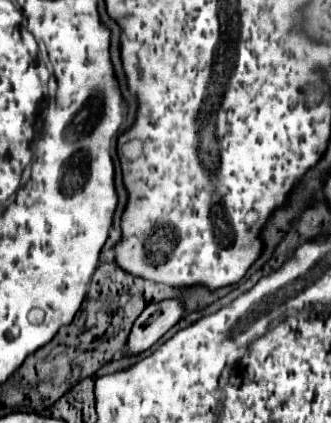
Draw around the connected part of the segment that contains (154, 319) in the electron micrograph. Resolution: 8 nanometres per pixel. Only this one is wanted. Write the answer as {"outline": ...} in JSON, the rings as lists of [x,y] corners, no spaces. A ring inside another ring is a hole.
{"outline":[[[178,298],[150,304],[134,322],[134,328],[128,336],[128,352],[140,354],[140,352],[148,350],[174,324],[178,324],[178,320],[182,316],[184,316],[184,302]]]}

